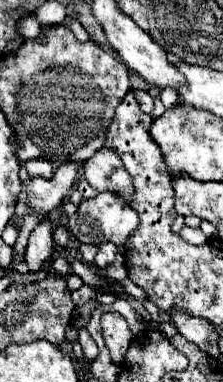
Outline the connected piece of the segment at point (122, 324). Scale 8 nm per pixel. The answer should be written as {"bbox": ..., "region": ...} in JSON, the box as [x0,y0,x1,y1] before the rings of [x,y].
{"bbox":[101,312,133,364],"region":[[[105,312],[101,318],[101,328],[103,328],[105,344],[111,352],[111,360],[115,364],[121,364],[125,360],[125,354],[133,340],[127,320],[119,312]]]}

